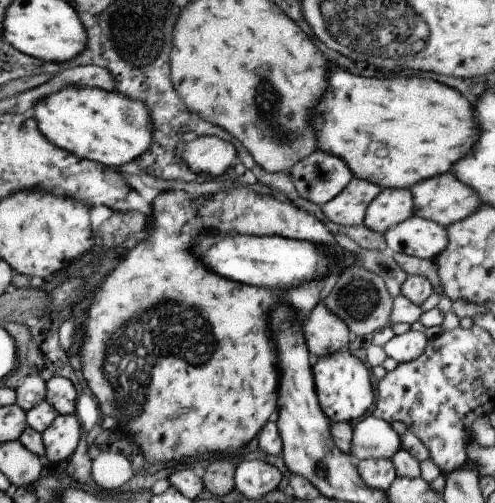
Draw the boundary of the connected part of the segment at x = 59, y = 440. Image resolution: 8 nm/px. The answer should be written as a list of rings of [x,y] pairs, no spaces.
[[[74,414],[56,415],[56,418],[41,434],[44,462],[59,463],[67,460],[81,439],[80,423]]]

